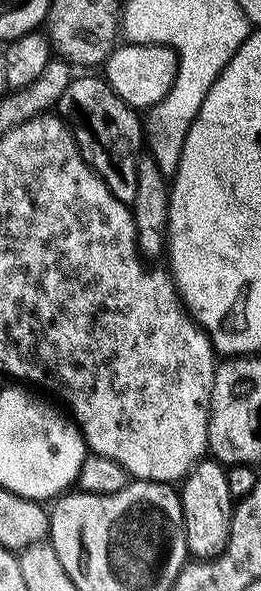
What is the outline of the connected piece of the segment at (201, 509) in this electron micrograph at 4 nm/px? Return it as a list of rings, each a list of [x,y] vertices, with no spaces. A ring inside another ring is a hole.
[[[214,459],[198,461],[195,466],[183,478],[178,486],[181,511],[183,512],[183,526],[185,527],[185,539],[187,540],[187,552],[192,558],[206,559],[223,552],[223,548],[229,543],[231,534],[231,513],[235,510],[236,502],[231,501],[231,481],[227,478],[228,470]]]

